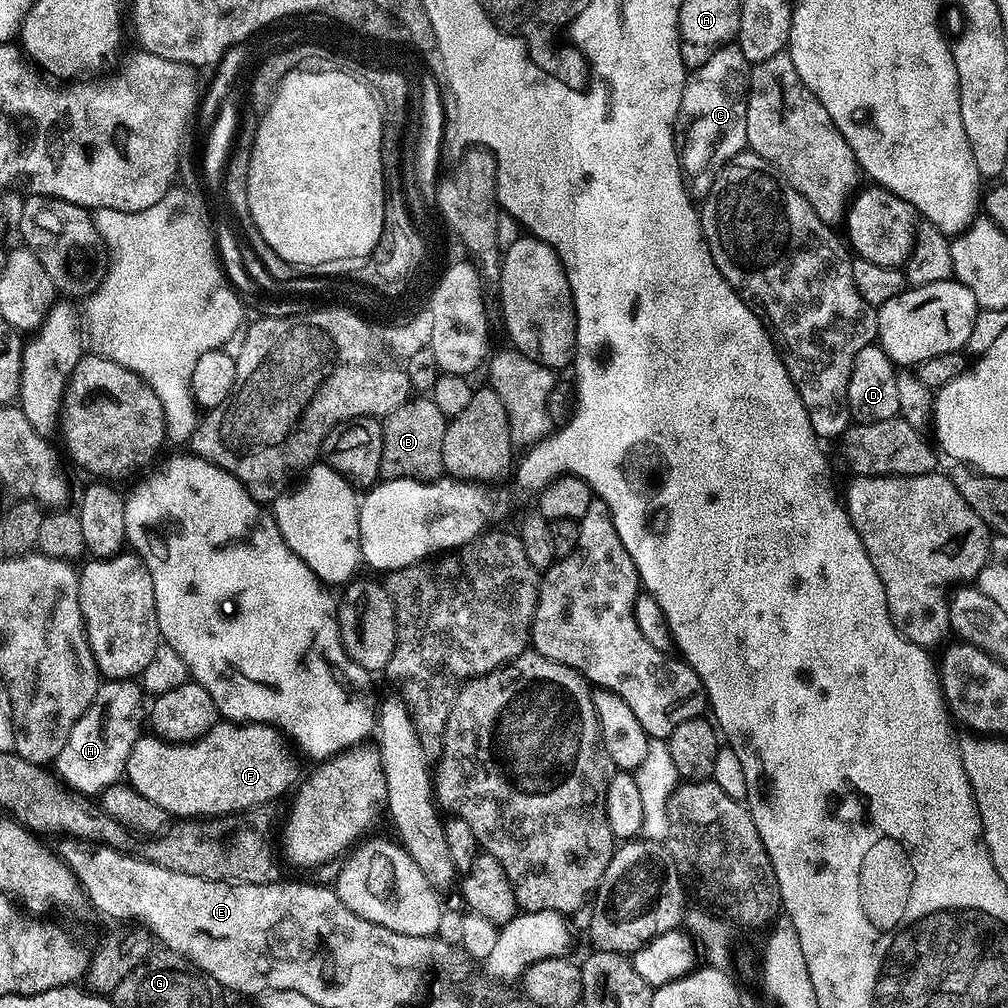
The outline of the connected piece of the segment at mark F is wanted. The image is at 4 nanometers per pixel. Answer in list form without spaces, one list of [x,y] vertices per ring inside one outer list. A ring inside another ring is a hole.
[[[221,719],[200,740],[192,741],[191,744],[170,744],[154,734],[141,735],[141,737],[136,740],[134,750],[131,751],[130,758],[127,760],[125,777],[129,784],[140,792],[142,796],[164,809],[167,815],[176,818],[194,818],[199,816],[198,814],[204,816],[228,816],[231,812],[244,812],[247,808],[256,808],[259,804],[268,804],[271,800],[278,799],[288,787],[291,789],[293,785],[301,779],[302,771],[300,772],[299,766],[296,765],[296,760],[292,757],[291,751],[293,752],[293,749],[290,747],[289,741],[281,729],[274,728],[270,724],[233,722]]]

